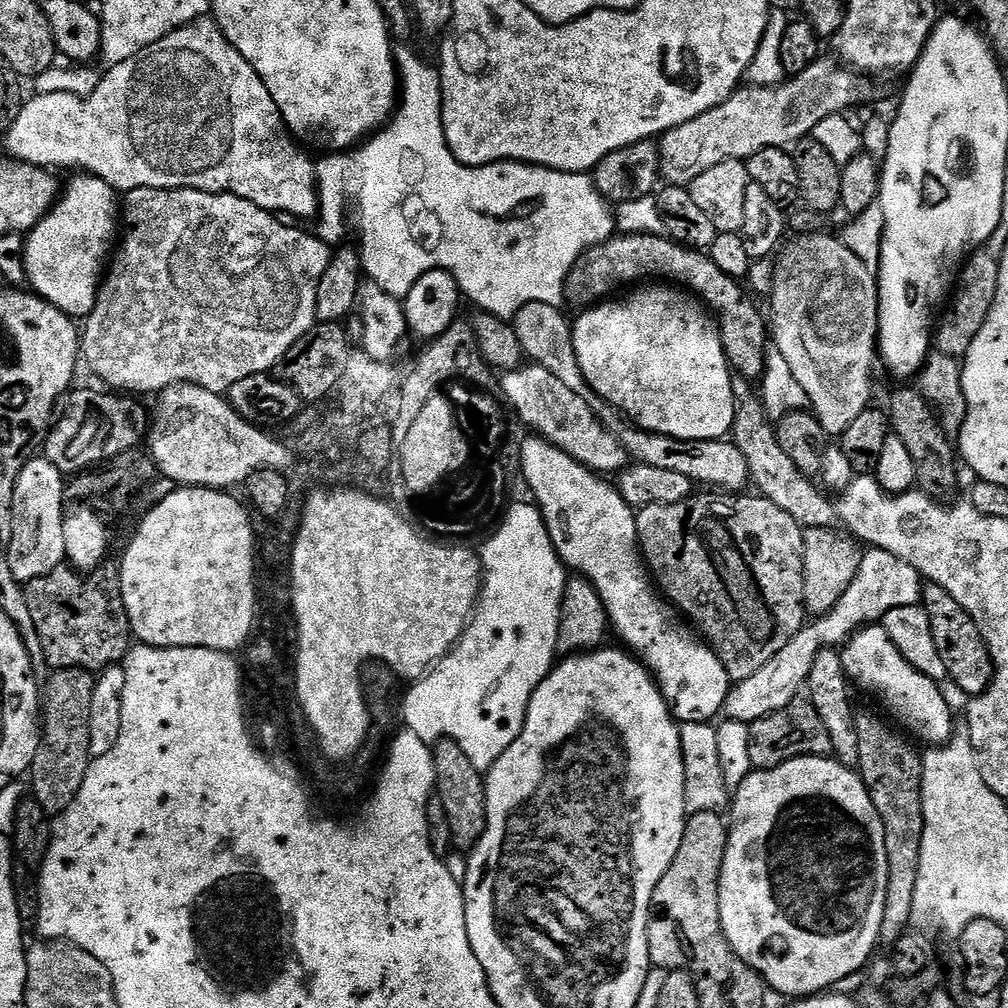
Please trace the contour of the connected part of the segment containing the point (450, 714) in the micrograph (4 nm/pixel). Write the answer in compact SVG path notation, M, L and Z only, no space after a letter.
M527 503L514 505L509 510L508 517L501 522L500 529L484 544L484 552L482 551L482 587L464 633L456 641L454 647L434 665L431 671L415 681L409 687L412 689L409 692L407 689L402 696L402 724L404 720L403 727L407 731L418 734L418 738L422 738L422 742L426 742L430 746L435 745L437 740L458 742L458 746L462 746L462 751L465 752L466 758L470 758L470 763L474 765L474 770L478 770L482 774L487 773L488 769L494 766L494 762L498 762L498 758L502 758L502 754L506 754L506 750L512 745L514 738L518 738L518 734L522 734L522 726L526 722L530 698L534 694L534 690L538 690L540 683L548 677L548 673L552 671L554 661L558 656L556 651L556 629L560 622L560 604L564 601L566 565L559 554L556 553L556 547L552 545L544 515L540 513L535 503Z

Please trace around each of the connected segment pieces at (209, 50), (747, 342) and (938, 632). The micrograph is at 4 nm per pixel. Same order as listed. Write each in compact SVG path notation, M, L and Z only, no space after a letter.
M201 18L190 22L186 26L174 29L166 38L158 38L146 50L138 50L134 58L126 58L126 62L111 65L100 77L100 84L89 96L75 96L74 94L39 94L33 95L33 100L16 116L16 121L8 128L8 152L9 157L15 158L25 164L39 164L42 168L76 168L81 173L97 176L99 180L105 180L117 193L127 194L139 188L193 188L199 192L229 192L231 196L246 198L254 202L254 206L265 208L273 214L285 214L296 216L300 208L308 204L308 198L317 191L316 165L313 157L308 157L303 152L305 149L294 139L288 127L284 125L282 114L270 98L270 90L262 82L262 78L234 50L232 43L222 34L220 25L212 18Z
M623 233L623 234L614 234L612 237L609 238L606 242L602 242L601 244L596 244L592 248L589 248L587 252L581 256L580 261L575 264L572 268L572 273L569 274L568 279L566 281L566 300L567 303L570 305L572 304L580 304L579 306L592 306L595 305L597 302L603 301L605 298L611 297L613 295L612 292L615 290L619 284L628 284L631 280L640 280L636 282L644 282L647 276L656 276L652 278L659 278L661 281L664 282L675 282L677 285L683 286L687 291L695 294L715 315L718 317L718 327L720 330L720 337L722 338L722 342L724 343L724 352L728 355L728 363L731 364L734 360L765 360L765 356L760 353L760 348L767 351L770 348L770 328L769 325L766 323L766 316L759 312L758 309L755 308L754 305L748 301L749 293L745 291L742 287L741 281L734 277L730 277L726 275L719 266L712 261L711 255L705 254L704 256L700 253L700 250L693 250L691 247L685 246L683 243L677 242L675 239L669 238L667 240L667 235L652 235L650 233Z
M931 582L923 585L922 607L930 618L930 626L934 630L934 642L938 642L938 652L942 654L942 662L946 662L948 680L951 683L956 683L965 692L965 697L981 696L992 684L996 671L992 665L990 650L980 633L980 628L974 626L974 618L970 618L970 614L966 614L966 610L962 610L962 606L958 606L958 602L954 602L954 598L950 598L950 594L946 594L946 590L942 590L942 586Z

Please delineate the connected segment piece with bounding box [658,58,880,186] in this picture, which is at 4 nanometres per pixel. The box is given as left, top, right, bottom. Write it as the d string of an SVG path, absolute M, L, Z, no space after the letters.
M827 58L816 60L809 68L802 70L802 74L785 79L783 83L775 87L741 86L733 92L730 98L726 98L726 102L664 133L658 140L660 170L663 179L665 181L668 179L672 184L680 184L672 186L690 186L694 178L698 178L698 174L706 174L706 170L710 170L710 166L718 166L718 162L727 160L746 162L751 156L758 154L758 150L787 149L796 141L811 137L817 124L821 123L824 118L847 113L849 111L847 108L852 108L855 104L868 104L871 100L879 98L879 90L872 85L875 84L873 77L849 70L837 63L835 59L832 60L827 60Z

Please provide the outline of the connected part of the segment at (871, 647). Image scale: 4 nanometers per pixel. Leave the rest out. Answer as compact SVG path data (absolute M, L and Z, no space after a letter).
M877 622L869 624L855 632L842 648L843 662L845 674L853 685L856 684L864 692L869 692L872 696L877 696L882 703L888 707L888 712L900 724L905 724L914 735L920 740L925 740L928 746L947 745L953 739L952 733L952 708L948 705L948 700L944 697L944 692L937 681L926 678L926 674L922 674L918 670L914 670L914 666L910 666L910 662L906 662L906 658L902 656L902 650L898 650L898 646L894 644L890 638L890 634L884 629L883 623Z

